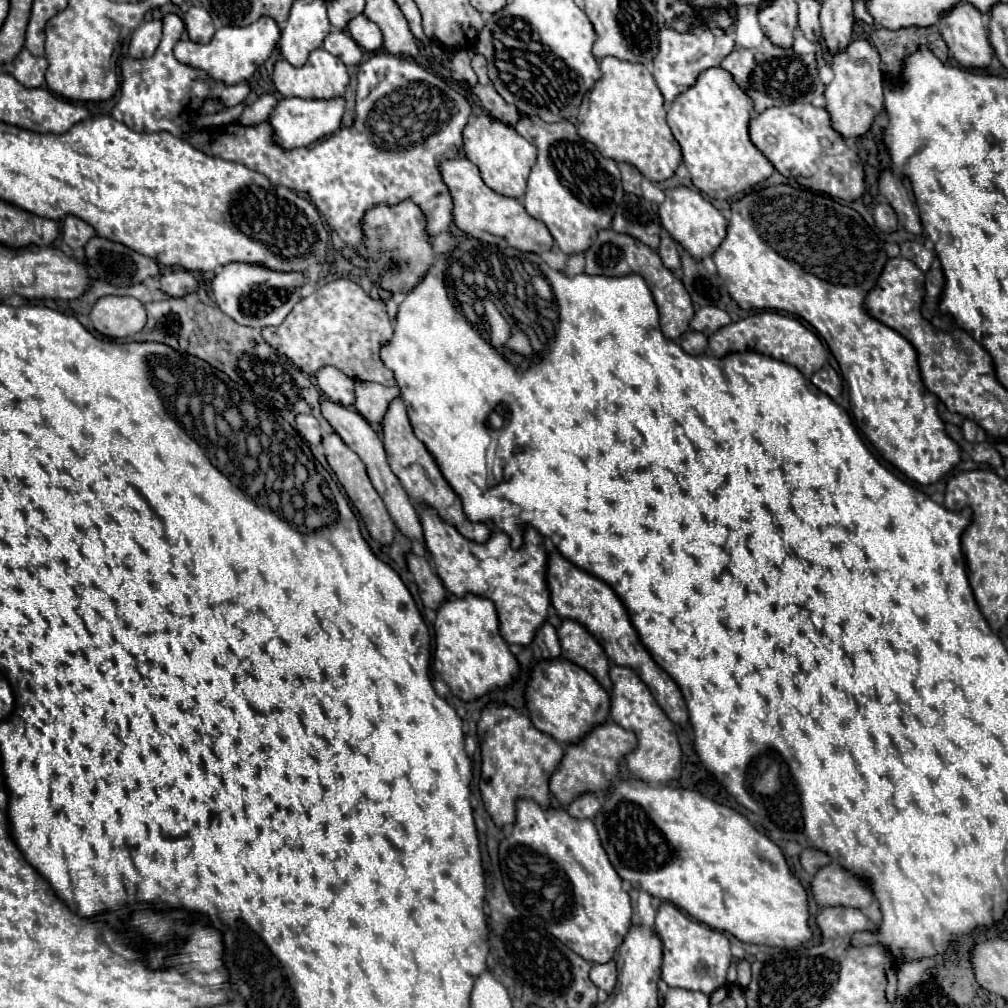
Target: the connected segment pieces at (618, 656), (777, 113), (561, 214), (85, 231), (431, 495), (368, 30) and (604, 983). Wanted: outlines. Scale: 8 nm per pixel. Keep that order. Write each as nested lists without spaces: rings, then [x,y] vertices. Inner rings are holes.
[[[552,552],[550,560],[548,560],[548,586],[550,586],[550,594],[552,594],[552,604],[558,612],[558,616],[562,620],[580,622],[600,642],[600,646],[604,646],[608,658],[614,664],[628,666],[628,668],[636,670],[636,674],[650,688],[650,692],[654,694],[660,708],[668,714],[668,718],[674,724],[684,728],[688,724],[688,708],[686,708],[686,702],[682,698],[678,684],[652,660],[648,650],[642,646],[642,642],[628,618],[626,608],[622,606],[622,602],[618,600],[614,590],[606,582],[598,580],[596,576],[572,566],[566,558],[562,558],[556,552]]]
[[[788,104],[768,108],[750,122],[750,138],[754,146],[772,162],[786,178],[796,178],[798,184],[824,192],[832,198],[852,202],[864,194],[864,166],[858,152],[832,128],[830,114],[812,104]]]
[[[520,116],[514,128],[538,148],[538,160],[522,198],[526,212],[548,226],[564,254],[586,252],[598,230],[610,228],[614,210],[622,202],[624,190],[618,164],[612,158],[604,158],[592,142],[580,138],[570,120],[548,124],[536,116]]]
[[[66,216],[62,222],[62,240],[68,244],[72,250],[86,246],[86,242],[94,236],[92,226],[88,226],[84,220],[76,216]]]
[[[396,398],[390,404],[390,408],[388,408],[386,416],[384,416],[384,422],[382,422],[382,430],[384,430],[384,448],[386,448],[386,454],[388,454],[388,464],[390,464],[392,472],[398,476],[398,480],[402,482],[408,496],[418,506],[434,508],[438,512],[438,516],[444,522],[456,526],[456,530],[464,538],[474,540],[474,542],[486,542],[490,538],[490,528],[486,524],[482,524],[482,522],[470,522],[464,516],[462,502],[460,502],[458,494],[452,490],[452,486],[442,476],[442,472],[440,472],[434,456],[428,452],[428,448],[414,436],[408,414],[406,414],[406,406],[404,406],[404,402],[400,398]]]
[[[364,14],[354,16],[354,18],[346,24],[346,30],[350,32],[350,36],[352,36],[360,46],[380,44],[380,28],[378,28],[372,20],[368,20]]]
[[[594,964],[590,970],[590,980],[596,984],[596,988],[604,990],[606,994],[612,994],[616,986],[616,964]]]

